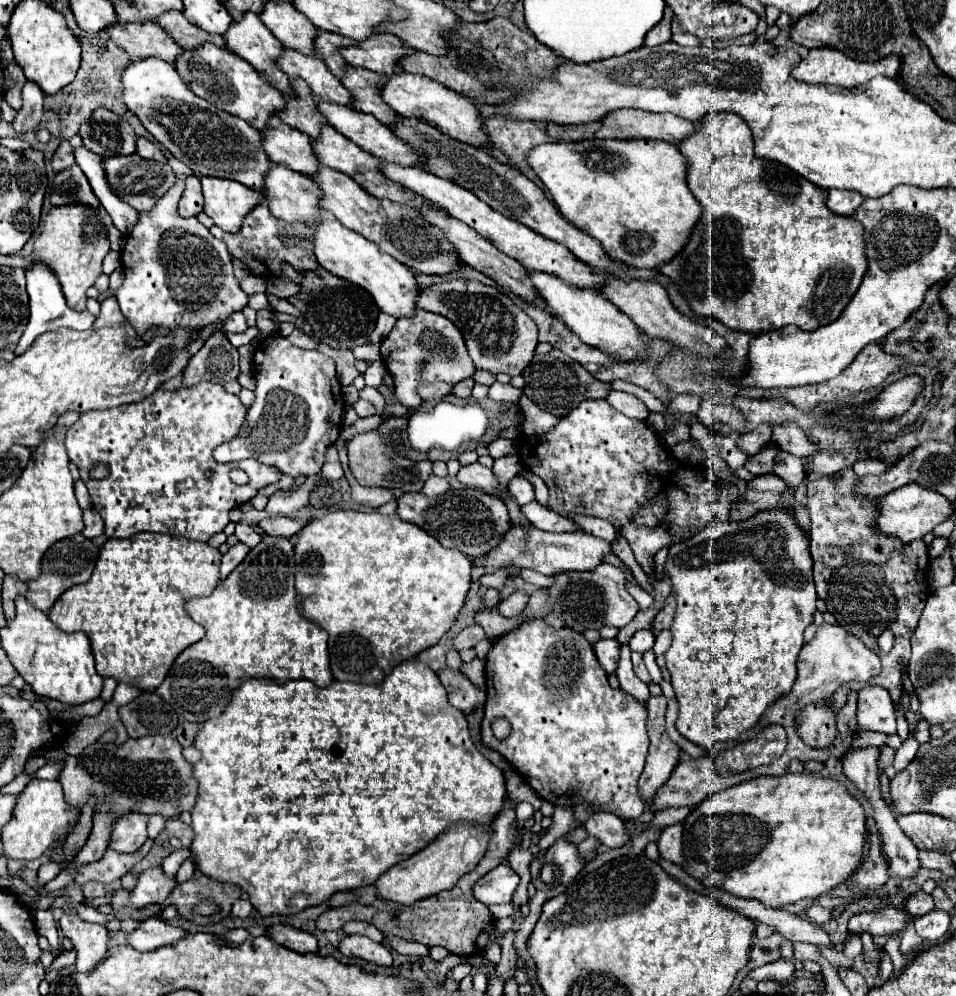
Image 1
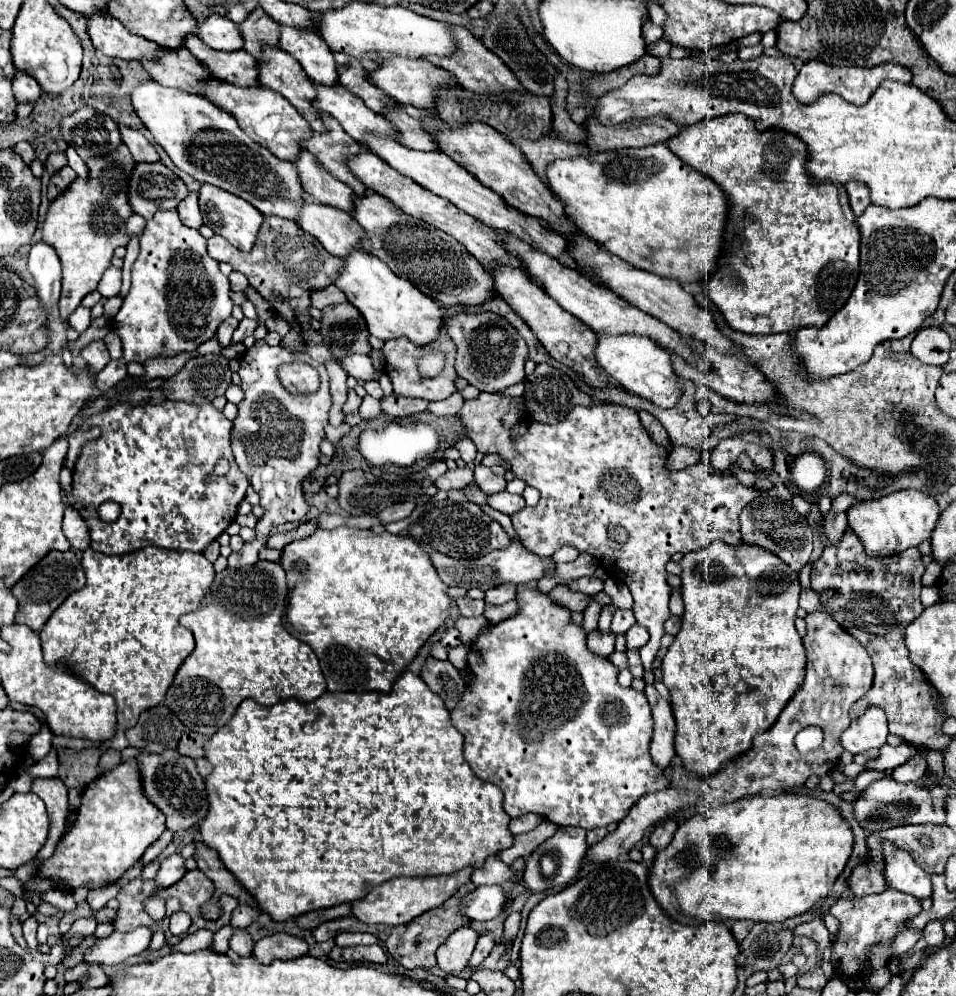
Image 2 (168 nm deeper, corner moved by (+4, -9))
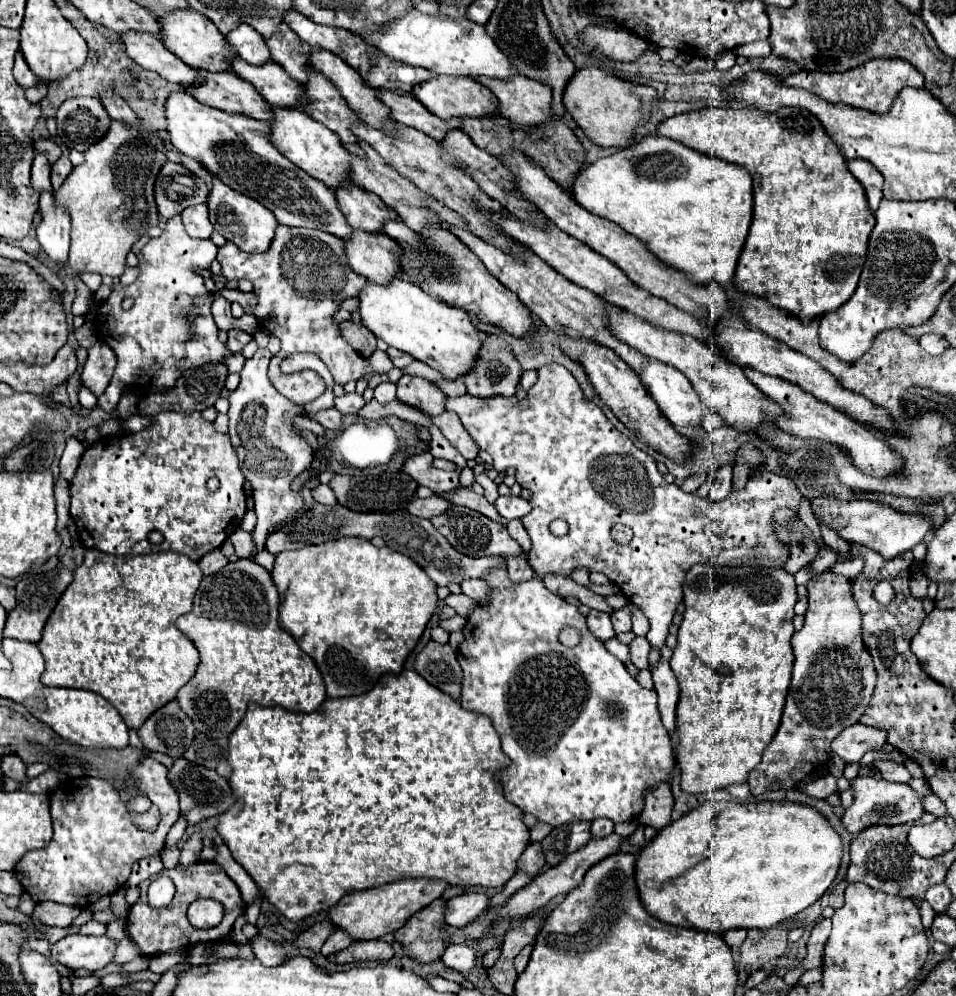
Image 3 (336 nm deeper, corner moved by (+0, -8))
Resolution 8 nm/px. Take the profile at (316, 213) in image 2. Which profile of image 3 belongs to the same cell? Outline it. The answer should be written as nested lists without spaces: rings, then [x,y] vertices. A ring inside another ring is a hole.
[[[354,230],[352,238],[344,244],[350,268],[370,282],[388,284],[400,276],[400,246],[386,234],[368,234]]]

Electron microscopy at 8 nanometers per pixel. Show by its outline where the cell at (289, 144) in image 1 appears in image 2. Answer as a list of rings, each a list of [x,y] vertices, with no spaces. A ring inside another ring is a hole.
[[[302,149],[298,157],[292,161],[292,165],[298,171],[304,193],[314,197],[316,203],[332,205],[342,211],[352,211],[354,191],[346,183],[336,179],[332,173],[324,171],[320,161],[310,151]]]

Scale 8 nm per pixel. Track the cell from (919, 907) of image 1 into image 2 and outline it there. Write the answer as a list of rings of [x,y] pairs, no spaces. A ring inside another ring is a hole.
[[[886,889],[878,895],[840,899],[828,911],[840,921],[840,935],[834,941],[832,965],[838,975],[842,973],[844,977],[858,977],[868,963],[868,947],[880,941],[890,941],[888,937],[904,931],[904,921],[916,917],[922,911],[922,905],[912,895]]]

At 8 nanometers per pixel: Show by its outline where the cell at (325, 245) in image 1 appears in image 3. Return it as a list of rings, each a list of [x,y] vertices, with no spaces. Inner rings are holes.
[[[394,278],[388,286],[370,282],[360,292],[360,316],[376,338],[432,366],[446,380],[458,380],[468,374],[482,350],[484,336],[468,312],[434,300],[420,286],[402,278]]]

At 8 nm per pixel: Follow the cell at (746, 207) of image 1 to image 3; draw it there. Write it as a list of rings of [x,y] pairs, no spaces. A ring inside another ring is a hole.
[[[702,108],[702,110],[694,110],[694,112],[684,112],[684,114],[676,114],[676,118],[668,118],[658,126],[658,134],[668,136],[672,140],[682,142],[688,148],[694,148],[698,152],[706,152],[712,154],[716,158],[722,158],[726,162],[734,162],[744,166],[754,180],[754,218],[752,218],[752,226],[750,226],[750,234],[746,238],[742,256],[738,260],[738,268],[736,268],[736,286],[744,292],[750,294],[758,294],[766,300],[770,300],[774,306],[792,312],[794,316],[798,316],[802,322],[812,322],[816,320],[820,314],[826,312],[834,312],[838,310],[856,290],[858,286],[858,278],[866,260],[866,246],[868,246],[868,238],[870,232],[876,224],[876,218],[868,206],[868,198],[864,194],[864,188],[860,186],[860,182],[856,182],[856,178],[850,174],[850,170],[846,168],[846,160],[840,154],[838,146],[832,142],[832,138],[828,138],[828,132],[824,130],[824,126],[820,126],[820,122],[816,122],[816,116],[812,116],[808,110],[796,110],[796,108],[780,108],[774,114],[764,114],[760,110],[752,110],[752,108]]]

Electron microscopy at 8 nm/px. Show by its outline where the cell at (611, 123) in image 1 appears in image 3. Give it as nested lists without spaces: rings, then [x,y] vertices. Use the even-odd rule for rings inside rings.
[[[596,66],[580,68],[572,82],[568,82],[568,90],[564,90],[564,106],[568,114],[576,120],[576,124],[584,130],[584,134],[598,146],[628,146],[632,144],[632,130],[648,122],[648,114],[654,106],[656,90],[652,86],[632,84],[614,74],[608,74]]]

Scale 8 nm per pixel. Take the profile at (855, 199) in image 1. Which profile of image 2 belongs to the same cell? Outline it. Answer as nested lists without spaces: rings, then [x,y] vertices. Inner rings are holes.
[[[848,183],[846,185],[846,193],[848,193],[848,201],[850,201],[850,209],[854,211],[854,215],[862,215],[864,209],[870,205],[870,197],[868,197],[868,189],[864,183]]]

